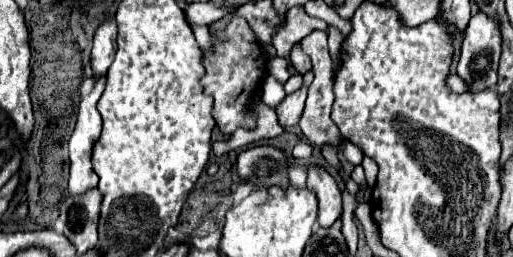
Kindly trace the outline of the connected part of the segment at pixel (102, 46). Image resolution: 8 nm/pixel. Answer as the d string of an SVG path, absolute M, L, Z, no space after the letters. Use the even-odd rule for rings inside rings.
M115 20L103 22L93 40L93 52L91 52L91 64L95 70L95 80L107 72L107 68L113 64L115 58L115 36L117 36L117 24Z

